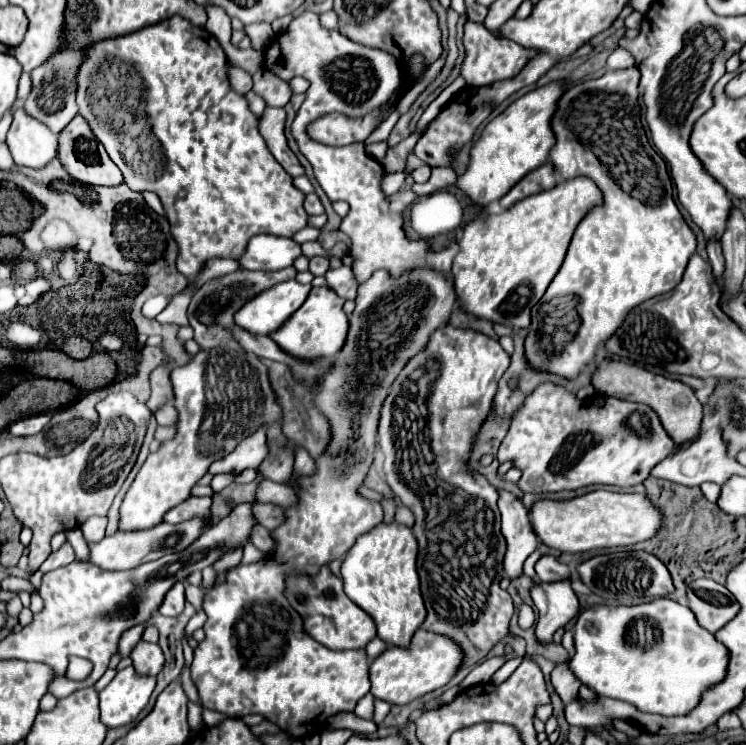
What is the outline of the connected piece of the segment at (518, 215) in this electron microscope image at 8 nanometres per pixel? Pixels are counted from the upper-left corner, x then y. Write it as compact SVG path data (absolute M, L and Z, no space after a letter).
M579 176L579 178L561 180L551 190L543 190L539 194L527 196L501 214L489 214L485 220L469 222L463 228L463 236L459 240L461 250L453 260L455 290L461 298L461 306L467 312L491 322L505 322L511 324L513 328L529 328L533 300L539 300L545 294L547 286L551 284L557 270L561 268L569 242L579 222L587 216L589 210L601 204L603 204L601 190L589 178Z

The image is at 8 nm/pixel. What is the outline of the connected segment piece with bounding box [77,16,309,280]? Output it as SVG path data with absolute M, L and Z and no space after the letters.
M173 16L165 22L145 26L137 32L129 32L129 34L123 34L123 36L107 38L103 42L95 42L93 46L87 48L85 60L81 62L81 66L77 70L79 114L87 120L93 134L99 138L99 142L105 146L111 160L123 172L125 184L131 190L153 190L161 198L167 220L171 224L171 234L179 244L177 270L181 274L185 274L189 280L195 278L203 270L205 262L209 262L213 258L235 258L235 260L241 258L243 250L247 248L247 242L257 234L273 234L273 236L293 238L295 232L299 232L301 228L305 228L309 224L309 214L303 208L305 194L293 186L293 178L279 166L279 162L267 150L263 136L259 134L259 116L255 116L249 110L245 96L237 94L229 86L229 82L227 82L227 62L223 48L219 46L219 42L215 40L215 36L211 32L207 32L205 28L199 28L199 26L191 26L185 18Z

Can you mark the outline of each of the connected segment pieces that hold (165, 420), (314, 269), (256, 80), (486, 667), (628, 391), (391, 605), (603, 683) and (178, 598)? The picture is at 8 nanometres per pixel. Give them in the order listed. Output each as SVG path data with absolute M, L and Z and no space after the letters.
M163 406L163 410L155 412L159 426L177 426L177 410L171 406Z
M313 256L313 258L309 258L308 269L313 276L323 276L329 270L329 258L327 256Z
M263 68L253 74L253 90L265 100L267 106L285 106L293 94L289 82L275 78L275 74Z
M497 656L497 658L487 658L483 660L479 666L475 666L459 684L461 690L469 688L469 686L475 686L475 684L481 684L481 682L489 682L491 676L495 674L497 668L501 668L505 664L505 656Z
M607 360L599 366L599 370L593 374L593 386L597 392L615 396L621 400L641 402L651 406L657 416L661 418L663 428L673 438L677 446L689 444L701 436L701 424L703 424L703 404L697 400L693 388L681 384L679 380L671 380L659 374L653 374L649 370L643 370L635 364L625 364L621 360Z
M391 522L391 524L375 526L367 534L359 536L341 564L341 578L343 578L345 594L373 618L377 626L377 636L389 646L409 646L413 634L419 630L419 626L427 618L425 614L427 610L423 606L423 596L419 590L419 576L417 576L415 560L417 560L417 540L413 532L407 526Z
M657 598L639 606L593 606L585 610L575 624L575 656L569 668L579 682L597 696L631 702L637 710L647 714L683 716L697 706L699 698L703 698L703 690L723 682L727 676L727 662L727 648L695 622L691 608L669 598Z
M179 582L179 584L175 584L175 586L167 592L167 596L165 596L159 612L161 612L163 616L175 616L175 614L183 612L183 608L185 608L185 592L183 592L183 584Z

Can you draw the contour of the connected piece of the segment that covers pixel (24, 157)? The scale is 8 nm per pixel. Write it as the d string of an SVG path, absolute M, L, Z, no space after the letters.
M25 110L13 112L13 124L7 134L7 146L17 166L45 168L59 156L59 138L47 130L39 120L25 114Z

